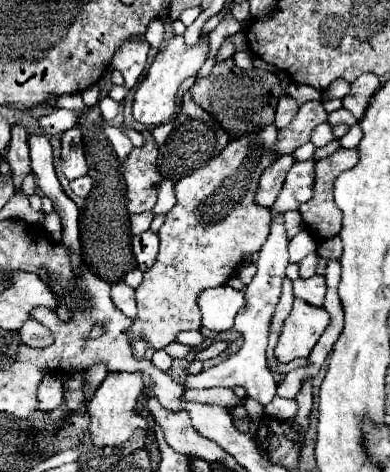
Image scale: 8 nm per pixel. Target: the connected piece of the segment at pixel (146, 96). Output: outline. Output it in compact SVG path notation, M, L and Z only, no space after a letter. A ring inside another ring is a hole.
M201 33L195 45L187 45L183 35L173 35L167 45L153 59L145 79L139 83L133 99L133 117L143 125L161 125L169 121L177 111L177 89L179 83L191 75L195 75L209 57L209 35Z

